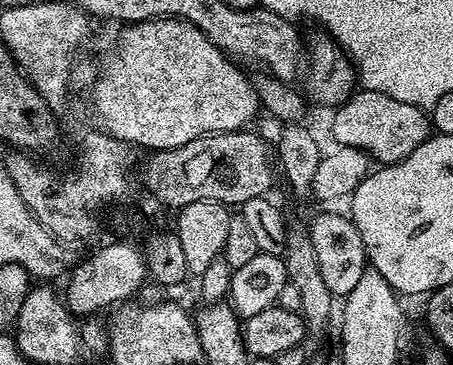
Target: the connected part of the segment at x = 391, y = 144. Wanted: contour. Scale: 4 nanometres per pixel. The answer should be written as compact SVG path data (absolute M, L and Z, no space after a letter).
M357 90L331 115L335 142L364 151L380 165L402 161L430 137L430 119L425 108L406 105L406 101L394 101L394 97L386 97L386 93Z

